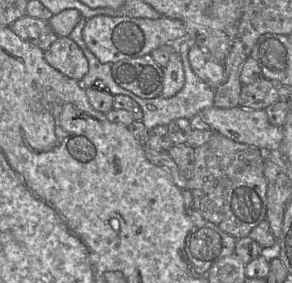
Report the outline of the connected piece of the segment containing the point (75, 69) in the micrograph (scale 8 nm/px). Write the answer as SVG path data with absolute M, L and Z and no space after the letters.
M58 37L43 52L45 61L54 69L75 81L88 72L88 61L77 44L69 37Z

